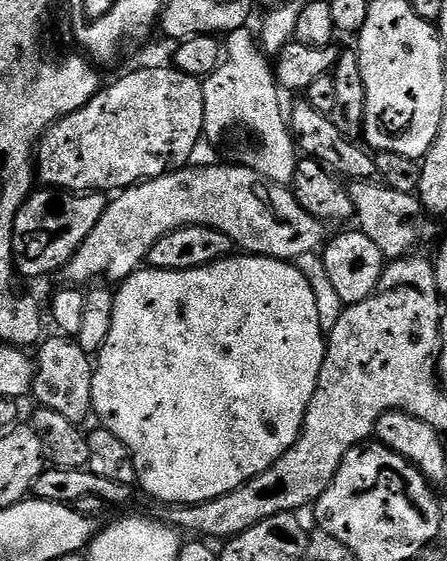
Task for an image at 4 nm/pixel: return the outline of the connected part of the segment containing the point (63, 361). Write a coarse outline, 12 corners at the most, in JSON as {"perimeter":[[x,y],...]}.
{"perimeter":[[72,338],[36,348],[31,395],[81,425],[95,363]]}

